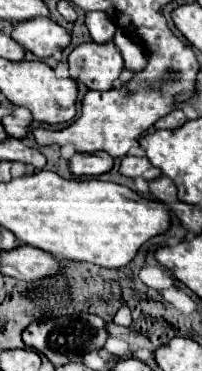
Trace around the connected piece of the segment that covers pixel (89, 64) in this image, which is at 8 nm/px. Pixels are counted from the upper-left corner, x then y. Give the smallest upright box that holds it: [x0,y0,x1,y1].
[68,43,124,91]

